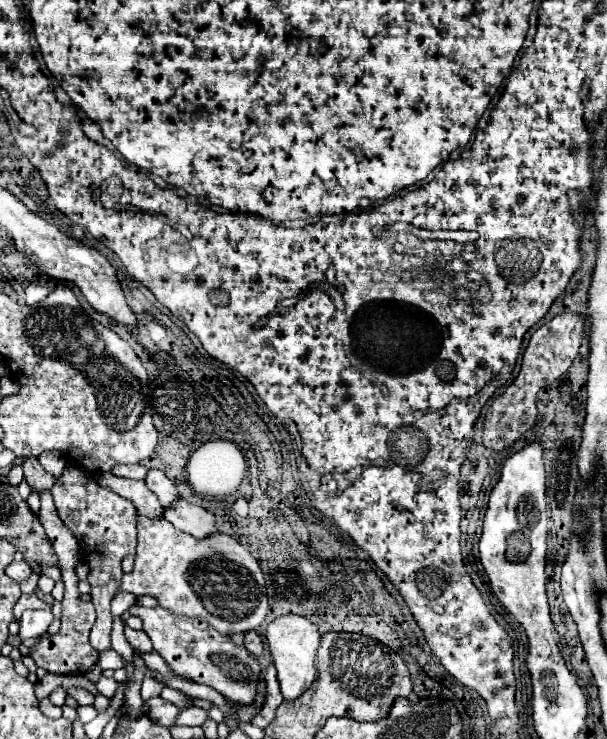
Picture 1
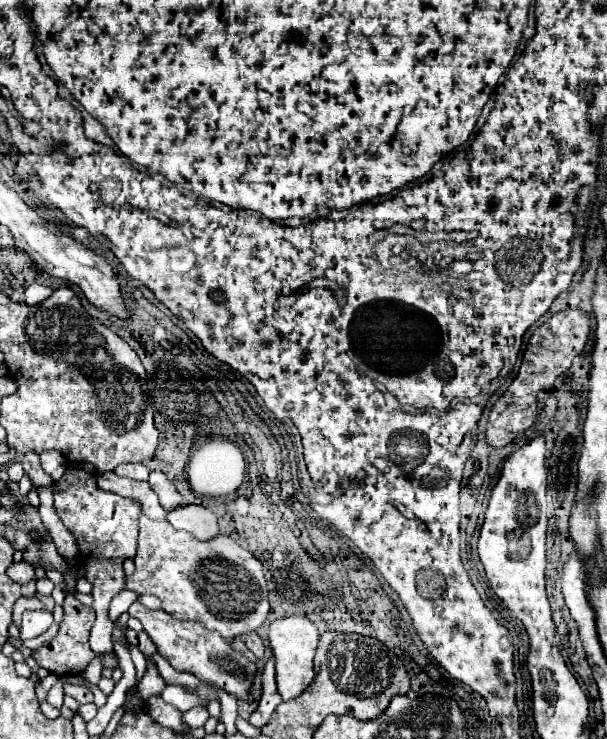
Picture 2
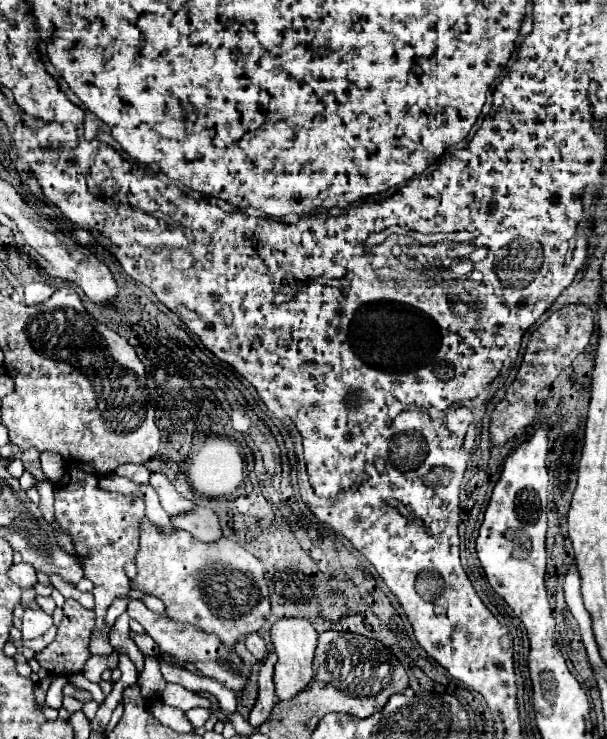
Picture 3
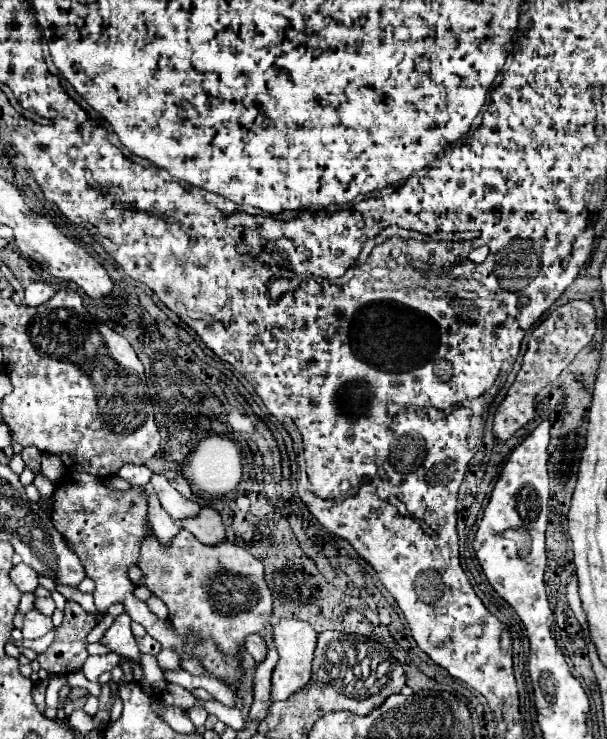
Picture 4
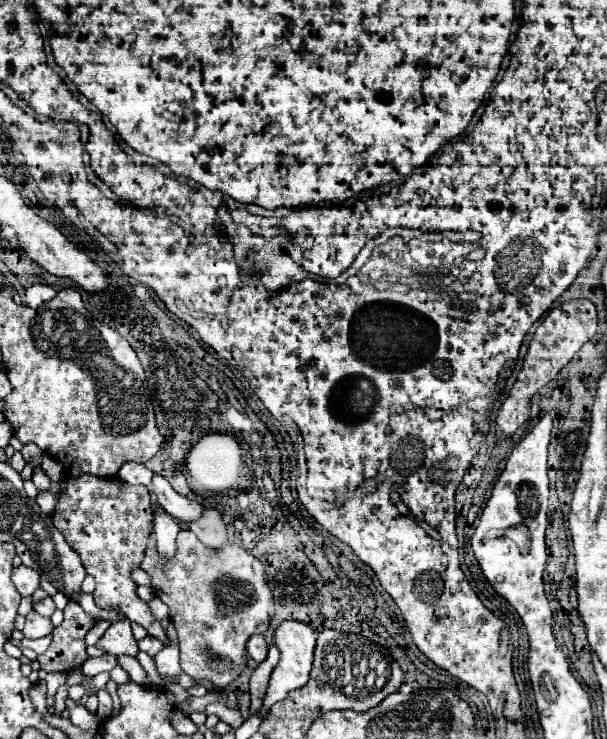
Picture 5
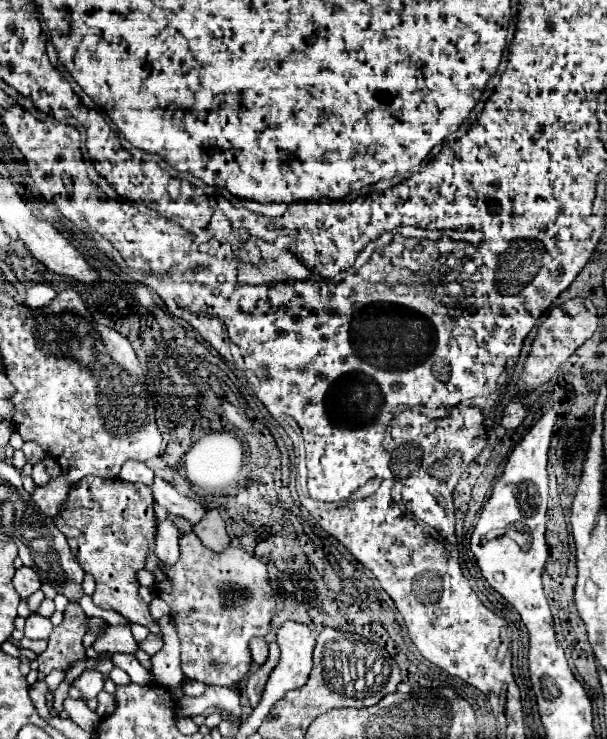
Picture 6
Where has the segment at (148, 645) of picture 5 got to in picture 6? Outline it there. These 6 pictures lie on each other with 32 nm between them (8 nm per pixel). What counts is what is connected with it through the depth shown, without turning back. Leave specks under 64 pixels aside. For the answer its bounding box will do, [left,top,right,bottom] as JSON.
[138,634,162,656]

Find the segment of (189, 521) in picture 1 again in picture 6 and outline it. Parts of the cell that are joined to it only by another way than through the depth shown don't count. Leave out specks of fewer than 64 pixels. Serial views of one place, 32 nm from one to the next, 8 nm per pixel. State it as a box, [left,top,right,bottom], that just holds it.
[192,510,230,552]

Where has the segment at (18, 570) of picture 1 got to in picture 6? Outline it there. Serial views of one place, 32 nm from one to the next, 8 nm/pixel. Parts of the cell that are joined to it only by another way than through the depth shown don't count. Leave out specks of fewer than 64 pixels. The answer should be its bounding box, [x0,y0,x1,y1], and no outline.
[12,566,42,598]

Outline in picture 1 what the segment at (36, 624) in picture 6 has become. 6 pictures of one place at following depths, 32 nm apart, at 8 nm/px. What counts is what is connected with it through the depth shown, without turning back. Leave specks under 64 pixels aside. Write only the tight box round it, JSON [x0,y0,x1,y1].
[20,610,54,638]

